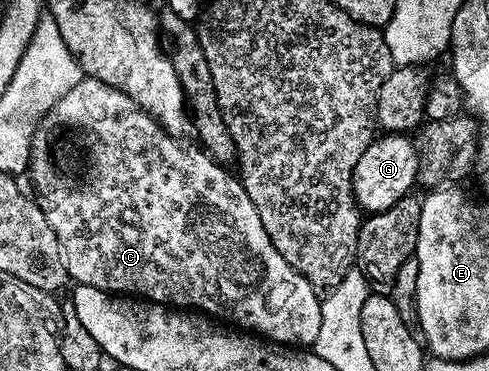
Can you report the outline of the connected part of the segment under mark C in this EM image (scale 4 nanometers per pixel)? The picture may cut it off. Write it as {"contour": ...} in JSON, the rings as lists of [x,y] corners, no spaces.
{"contour":[[[85,76],[83,81],[72,87],[66,95],[55,103],[40,119],[31,141],[28,178],[34,184],[33,196],[38,202],[40,211],[44,211],[44,219],[48,219],[48,227],[56,231],[56,239],[62,248],[62,258],[66,268],[66,276],[71,282],[103,289],[105,293],[115,295],[133,295],[138,299],[156,301],[167,307],[181,307],[187,311],[197,311],[214,319],[221,319],[242,331],[253,331],[265,340],[287,347],[310,347],[320,332],[322,302],[319,294],[276,251],[272,239],[268,239],[268,231],[264,231],[264,223],[260,223],[260,215],[254,210],[254,204],[241,180],[226,177],[227,171],[221,164],[211,160],[205,152],[193,153],[182,146],[183,142],[159,125],[156,118],[148,115],[131,97],[120,90],[97,81],[94,77]]]}

